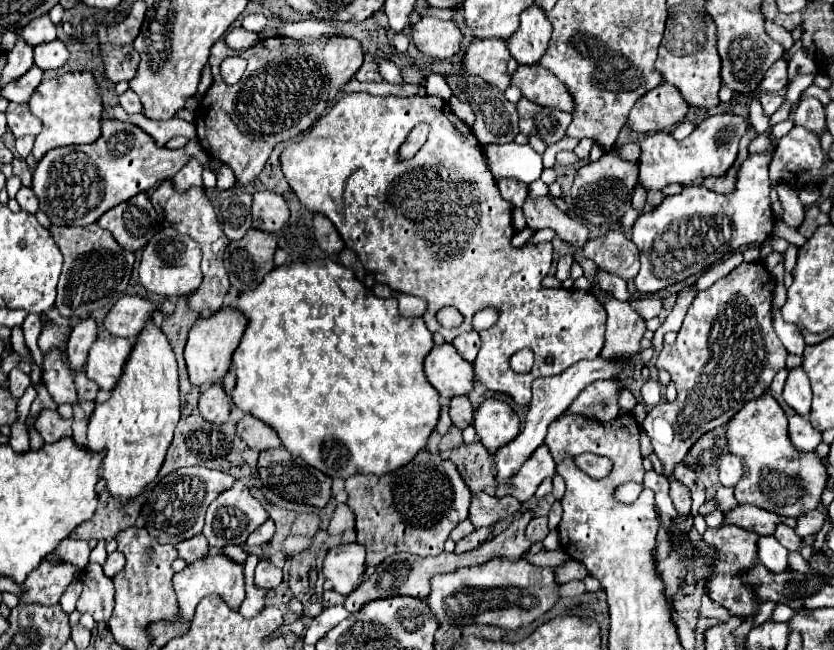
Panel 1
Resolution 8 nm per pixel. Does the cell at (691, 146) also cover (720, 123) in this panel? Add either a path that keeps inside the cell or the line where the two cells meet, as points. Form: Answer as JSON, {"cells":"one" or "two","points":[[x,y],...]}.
{"cells":"one","points":[[704,138]]}

